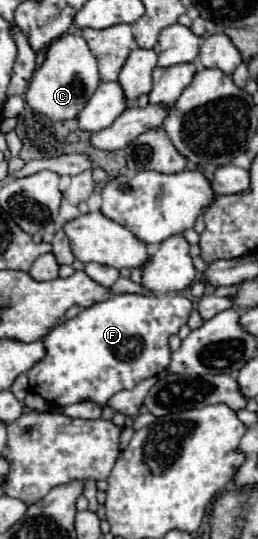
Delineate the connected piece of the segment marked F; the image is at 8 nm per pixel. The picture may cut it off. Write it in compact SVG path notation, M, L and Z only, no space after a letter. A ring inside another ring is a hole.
M116 293L116 295L112 295L108 301L96 303L96 305L92 305L92 307L80 311L74 319L68 319L66 323L56 325L56 327L46 335L46 339L44 339L46 357L44 357L42 361L38 361L38 363L26 373L28 379L30 379L30 391L42 395L50 405L60 405L60 407L64 407L64 405L72 405L72 403L80 403L80 401L86 401L86 399L88 399L88 401L94 401L94 403L98 403L98 405L104 407L104 405L106 405L106 399L110 399L110 395L114 395L114 393L118 393L118 391L122 391L122 389L134 389L142 379L154 377L158 371L162 371L162 369L166 369L166 367L170 365L170 353L172 353L172 351L170 351L168 339L170 339L170 335L176 335L182 325L188 323L188 317L190 317L190 311L192 311L192 309L194 309L194 307L190 305L190 299L186 299L184 295L134 295L134 293Z

